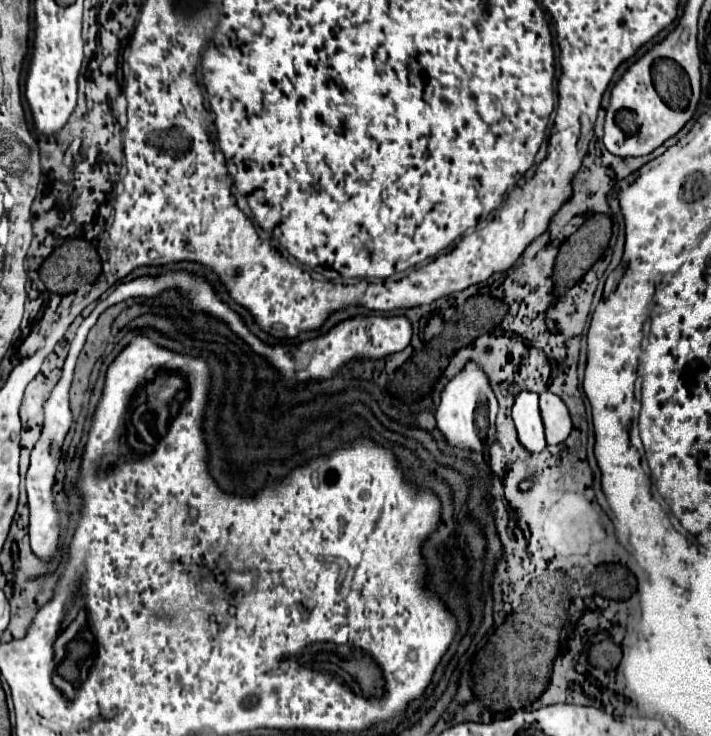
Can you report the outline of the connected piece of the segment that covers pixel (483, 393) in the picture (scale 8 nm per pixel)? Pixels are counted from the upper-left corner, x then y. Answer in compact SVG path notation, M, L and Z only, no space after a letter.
M468 361L462 367L462 371L456 373L444 385L440 393L440 405L436 411L436 423L452 447L480 451L482 447L488 447L496 437L496 429L494 429L496 413L498 413L498 401L490 387L488 375L476 361Z

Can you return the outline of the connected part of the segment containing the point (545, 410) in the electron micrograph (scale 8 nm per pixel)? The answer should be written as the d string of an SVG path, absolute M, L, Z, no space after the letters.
M544 391L540 393L540 413L542 413L544 429L546 429L546 443L548 445L562 443L572 431L570 413L564 401L558 395Z

